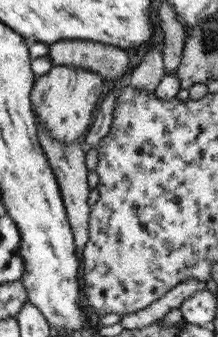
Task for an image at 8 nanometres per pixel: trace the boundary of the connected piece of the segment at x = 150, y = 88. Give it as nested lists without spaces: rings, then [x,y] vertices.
[[[156,44],[142,56],[140,63],[130,73],[130,88],[136,88],[140,92],[153,94],[156,86],[160,84],[165,70],[162,61],[162,44]]]

